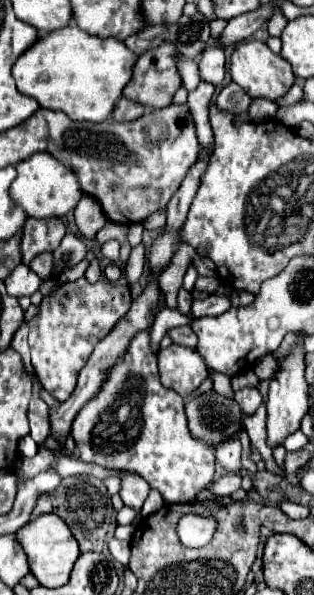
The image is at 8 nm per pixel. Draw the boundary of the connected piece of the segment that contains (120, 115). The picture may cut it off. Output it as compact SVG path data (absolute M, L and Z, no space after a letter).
M118 99L114 111L112 111L112 119L114 121L134 121L138 119L146 109L142 105L136 105L134 101L128 101L128 99Z

